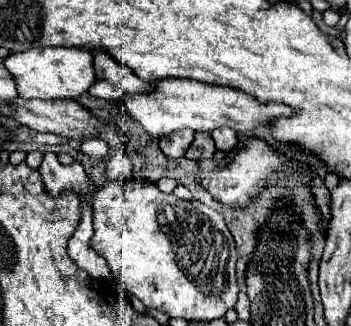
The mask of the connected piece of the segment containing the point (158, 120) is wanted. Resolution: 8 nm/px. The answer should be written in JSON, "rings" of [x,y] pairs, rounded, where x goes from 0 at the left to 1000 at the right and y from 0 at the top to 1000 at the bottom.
{"rings":[[[470,239],[436,258],[436,282],[362,288],[345,307],[368,362],[396,374],[419,411],[436,423],[464,423],[516,393],[544,393],[556,405],[601,405],[630,387],[652,387],[670,405],[704,405],[726,387],[783,362],[835,350],[812,319],[744,319],[721,294],[692,288],[687,276],[641,270],[641,264],[595,264],[584,252],[550,252],[527,239]]]}

